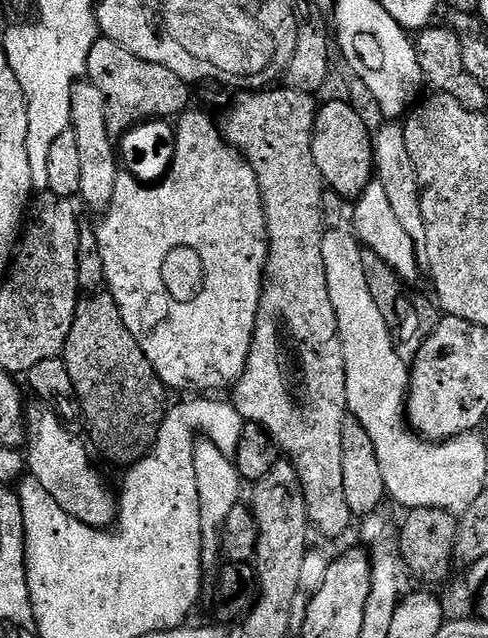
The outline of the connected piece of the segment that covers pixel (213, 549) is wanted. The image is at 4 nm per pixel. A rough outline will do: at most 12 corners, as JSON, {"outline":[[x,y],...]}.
{"outline":[[212,440],[195,445],[204,569],[220,567],[223,529],[245,481]]}

